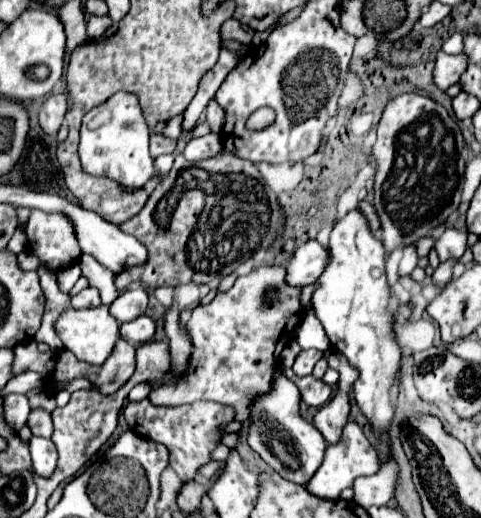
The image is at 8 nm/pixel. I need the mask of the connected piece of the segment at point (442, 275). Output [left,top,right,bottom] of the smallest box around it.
[431,259,457,283]

